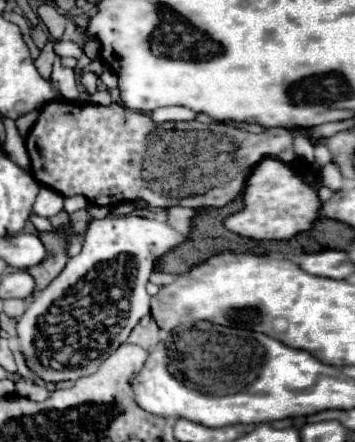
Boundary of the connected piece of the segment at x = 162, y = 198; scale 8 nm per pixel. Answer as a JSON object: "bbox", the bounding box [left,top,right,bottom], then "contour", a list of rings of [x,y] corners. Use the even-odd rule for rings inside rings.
{"bbox":[25,100,295,208],"contour":[[[53,100],[41,110],[37,124],[25,138],[25,146],[31,158],[31,172],[37,178],[37,182],[53,188],[65,198],[81,194],[91,204],[105,208],[115,208],[123,202],[135,202],[135,200],[145,200],[149,206],[159,208],[225,206],[243,190],[249,172],[261,158],[273,156],[279,158],[281,162],[295,160],[291,134],[285,128],[271,128],[263,134],[249,134],[229,126],[211,126],[211,128],[215,132],[211,138],[219,140],[219,146],[207,146],[209,136],[207,130],[203,132],[203,124],[199,122],[159,124],[151,120],[151,116],[129,110],[117,102],[109,106],[99,106],[99,104],[79,104],[71,100]]]}

